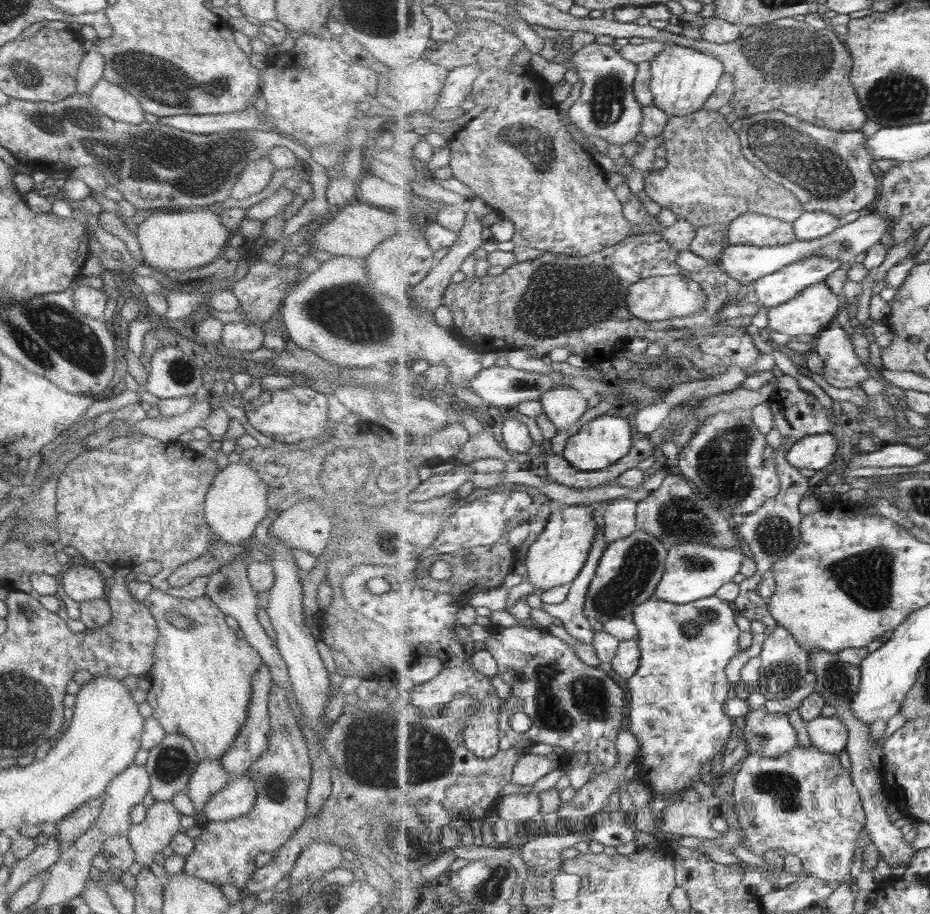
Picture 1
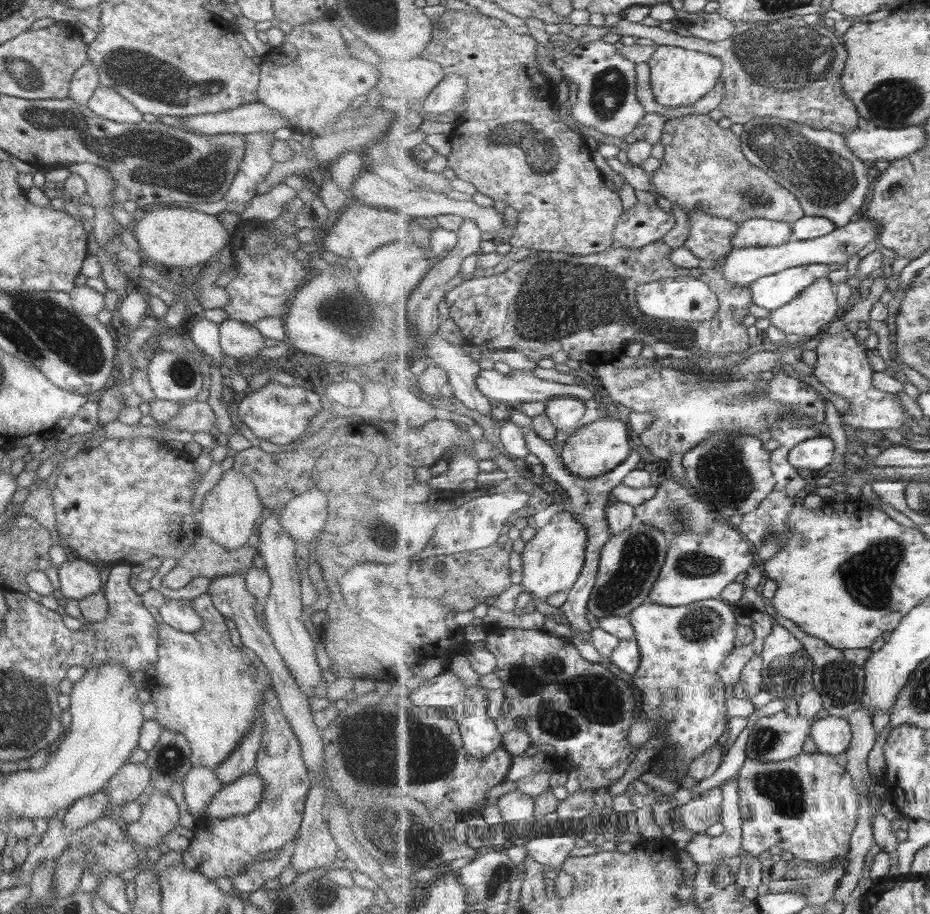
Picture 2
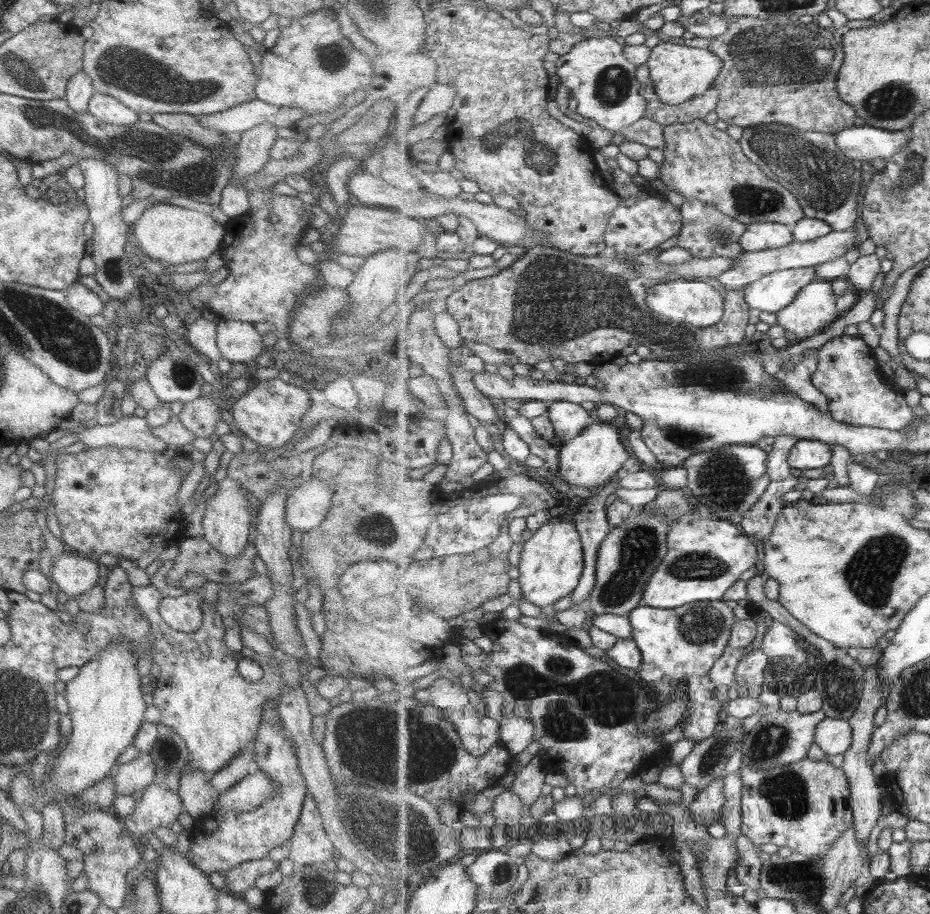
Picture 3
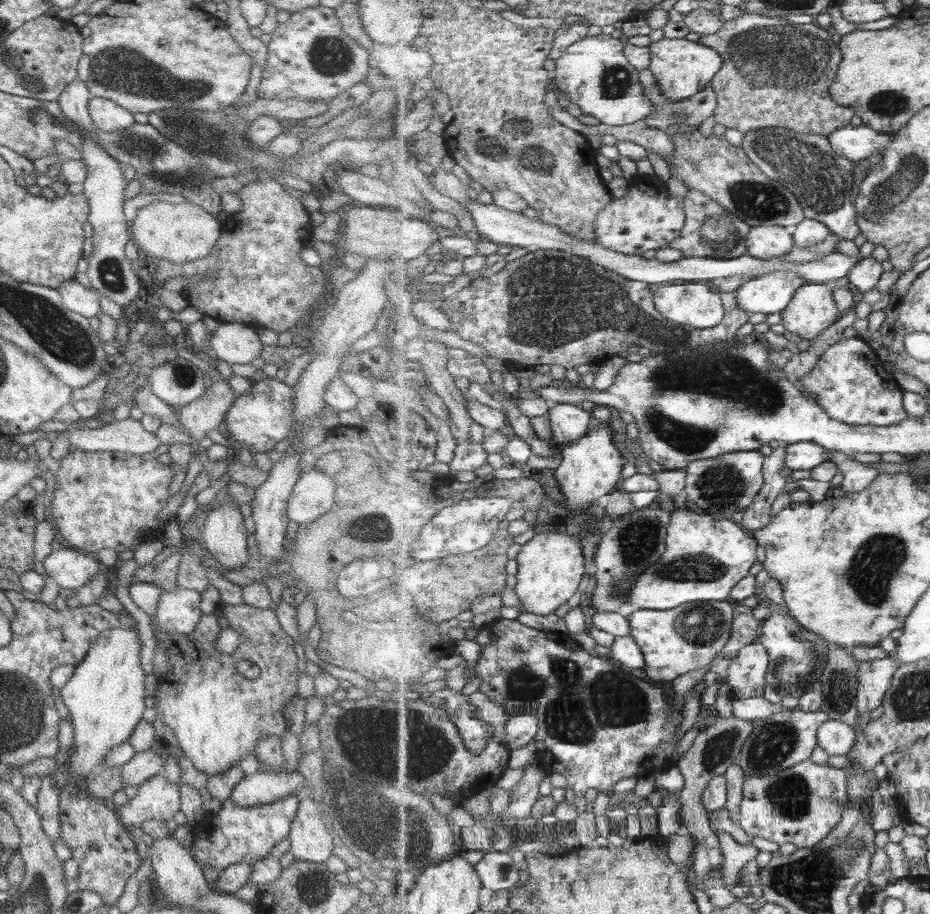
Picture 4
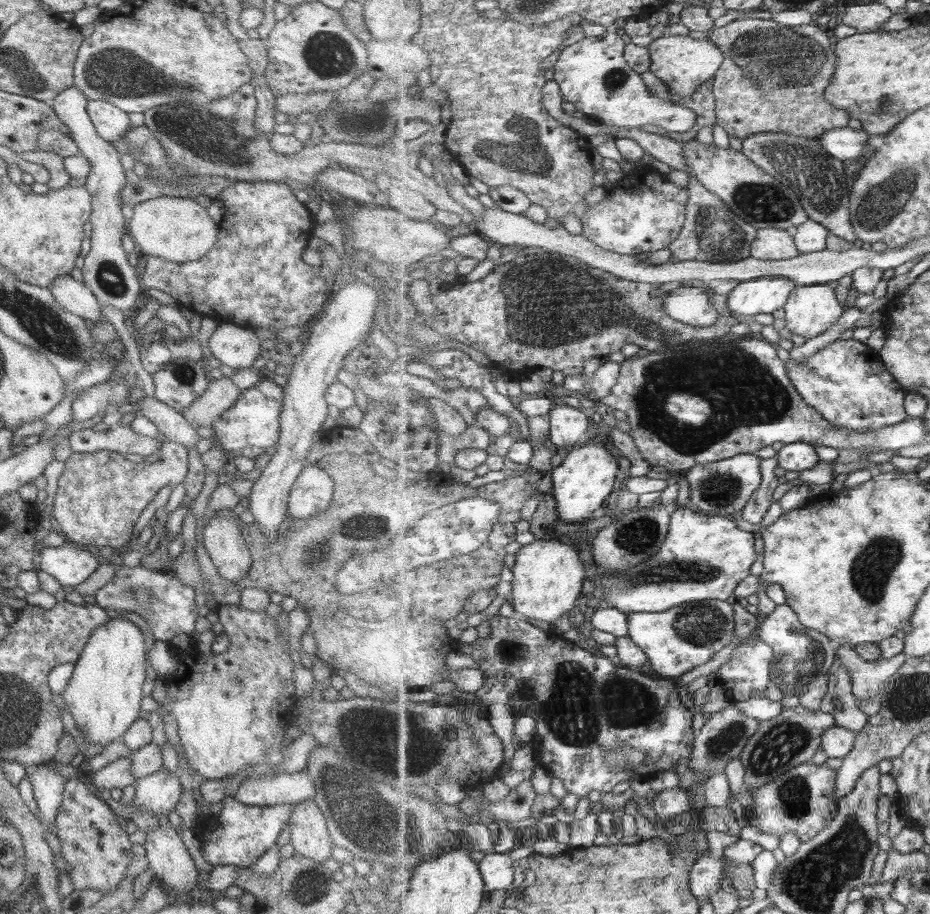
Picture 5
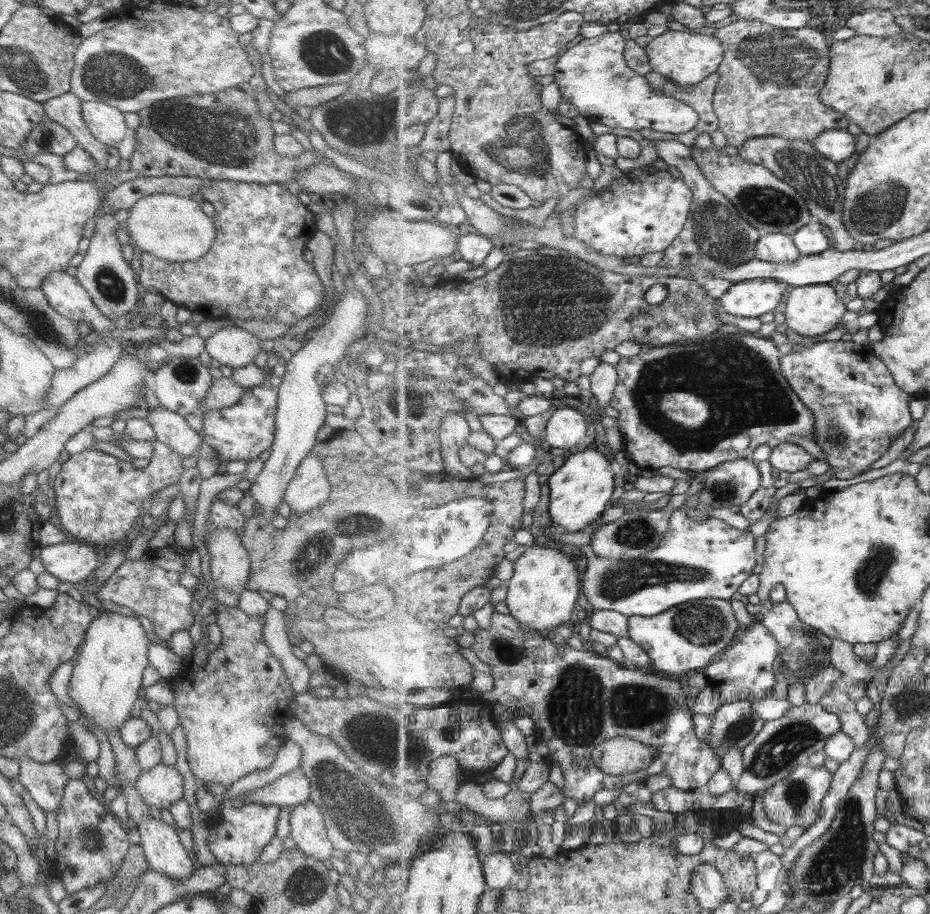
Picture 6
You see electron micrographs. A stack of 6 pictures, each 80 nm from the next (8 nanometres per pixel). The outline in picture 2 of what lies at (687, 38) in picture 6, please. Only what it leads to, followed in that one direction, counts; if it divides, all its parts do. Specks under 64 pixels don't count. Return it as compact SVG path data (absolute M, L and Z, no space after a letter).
M660 45L647 64L651 69L650 78L657 102L669 108L693 105L709 95L718 86L724 68L718 57L694 49Z

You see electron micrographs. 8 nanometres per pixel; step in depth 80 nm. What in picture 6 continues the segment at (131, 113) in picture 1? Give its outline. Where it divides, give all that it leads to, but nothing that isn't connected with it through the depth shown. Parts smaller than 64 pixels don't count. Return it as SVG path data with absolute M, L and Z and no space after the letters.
M93 101L81 102L80 111L91 136L107 146L115 147L129 133L118 108Z

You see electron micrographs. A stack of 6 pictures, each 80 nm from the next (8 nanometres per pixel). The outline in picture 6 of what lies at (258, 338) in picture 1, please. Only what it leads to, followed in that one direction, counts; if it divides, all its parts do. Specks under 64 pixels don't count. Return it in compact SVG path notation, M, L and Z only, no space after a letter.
M232 325L218 329L211 336L207 337L204 340L204 349L210 358L217 360L220 365L222 364L230 369L243 368L251 364L254 356L260 352L260 341L255 335Z

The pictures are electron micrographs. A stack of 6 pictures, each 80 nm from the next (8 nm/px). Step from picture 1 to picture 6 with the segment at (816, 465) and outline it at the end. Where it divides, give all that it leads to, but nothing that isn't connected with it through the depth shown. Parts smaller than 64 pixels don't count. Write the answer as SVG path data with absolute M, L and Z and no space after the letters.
M787 441L772 450L769 462L780 471L794 473L809 468L814 459L812 453L806 448Z

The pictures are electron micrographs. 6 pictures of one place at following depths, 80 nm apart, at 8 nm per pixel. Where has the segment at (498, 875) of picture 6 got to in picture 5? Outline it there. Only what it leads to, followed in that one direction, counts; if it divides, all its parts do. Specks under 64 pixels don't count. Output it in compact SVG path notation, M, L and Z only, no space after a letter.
M486 853L478 862L482 869L482 875L486 881L486 890L508 892L512 889L513 884L513 868L516 861L505 853Z

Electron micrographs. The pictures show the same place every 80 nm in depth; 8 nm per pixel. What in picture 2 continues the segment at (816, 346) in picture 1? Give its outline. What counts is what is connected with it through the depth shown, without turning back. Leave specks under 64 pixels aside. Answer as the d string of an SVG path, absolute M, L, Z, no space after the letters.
M846 328L837 333L823 335L823 340L815 349L817 361L813 372L819 382L830 392L850 402L850 410L847 415L838 413L842 424L859 429L887 430L887 428L901 429L905 422L911 421L911 417L905 411L897 395L879 391L873 387L875 370L869 366L867 349L862 348L859 346L859 342L853 340Z

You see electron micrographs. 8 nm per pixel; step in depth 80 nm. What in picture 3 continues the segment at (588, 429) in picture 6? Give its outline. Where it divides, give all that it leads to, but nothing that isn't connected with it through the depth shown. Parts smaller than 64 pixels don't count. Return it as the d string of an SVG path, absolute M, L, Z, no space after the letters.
M571 401L552 402L548 405L548 416L552 420L556 430L556 436L562 438L564 441L574 439L581 434L581 431L585 430L589 426L589 416L595 418L594 413L585 410L583 406Z

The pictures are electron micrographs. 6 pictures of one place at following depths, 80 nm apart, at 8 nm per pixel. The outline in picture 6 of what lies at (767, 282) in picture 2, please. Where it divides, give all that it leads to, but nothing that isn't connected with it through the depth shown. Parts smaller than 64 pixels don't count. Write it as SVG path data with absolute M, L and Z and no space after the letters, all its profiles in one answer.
M773 279L745 280L733 283L721 298L725 312L745 318L757 318L761 314L773 313L781 304L785 292L790 292L790 284Z

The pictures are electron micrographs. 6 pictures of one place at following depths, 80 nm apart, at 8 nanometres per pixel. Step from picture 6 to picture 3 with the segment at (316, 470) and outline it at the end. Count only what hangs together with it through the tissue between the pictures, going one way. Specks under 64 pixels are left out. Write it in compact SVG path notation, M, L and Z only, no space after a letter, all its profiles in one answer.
M311 476L305 484L300 484L287 494L284 504L285 523L290 531L307 533L319 527L331 502L332 490L324 482Z

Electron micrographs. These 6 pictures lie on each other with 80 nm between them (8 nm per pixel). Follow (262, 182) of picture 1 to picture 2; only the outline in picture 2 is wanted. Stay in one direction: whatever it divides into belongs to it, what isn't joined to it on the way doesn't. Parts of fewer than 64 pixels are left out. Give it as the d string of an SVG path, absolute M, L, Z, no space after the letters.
M254 132L244 135L243 159L237 167L237 173L224 194L227 201L226 211L238 214L256 195L256 186L271 171L272 161L269 157L271 132Z

